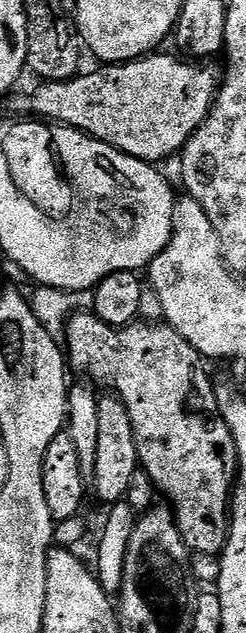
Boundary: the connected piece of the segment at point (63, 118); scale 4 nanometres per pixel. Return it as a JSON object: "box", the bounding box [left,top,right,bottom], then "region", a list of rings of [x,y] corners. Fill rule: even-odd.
{"box":[28,55,218,162],"region":[[[160,55],[141,56],[139,60],[128,60],[124,64],[100,66],[97,72],[92,72],[89,76],[77,74],[70,80],[41,83],[36,96],[28,100],[28,108],[32,111],[29,113],[45,121],[56,120],[52,122],[60,126],[77,128],[79,132],[106,142],[111,148],[117,148],[119,152],[125,152],[139,160],[161,162],[167,156],[175,157],[183,149],[184,143],[198,130],[198,126],[204,124],[208,111],[212,109],[212,101],[218,91],[218,76],[210,69],[203,68],[200,65],[203,63]]]}

